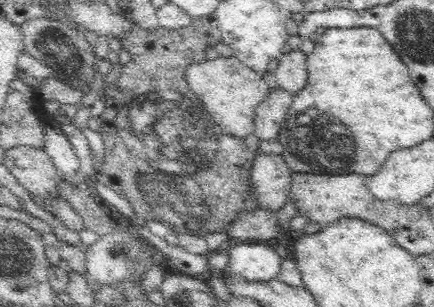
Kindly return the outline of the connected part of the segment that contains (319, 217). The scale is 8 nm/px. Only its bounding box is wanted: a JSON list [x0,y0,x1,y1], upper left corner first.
[287,171,400,233]

